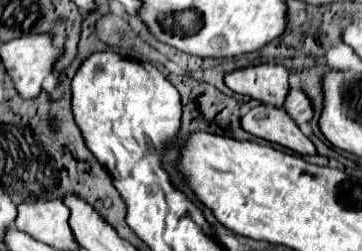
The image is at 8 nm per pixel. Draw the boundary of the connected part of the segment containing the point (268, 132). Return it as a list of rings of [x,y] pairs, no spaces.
[[[259,104],[251,108],[245,116],[241,116],[241,126],[255,136],[261,136],[269,142],[277,142],[299,154],[315,154],[313,142],[281,108]]]

